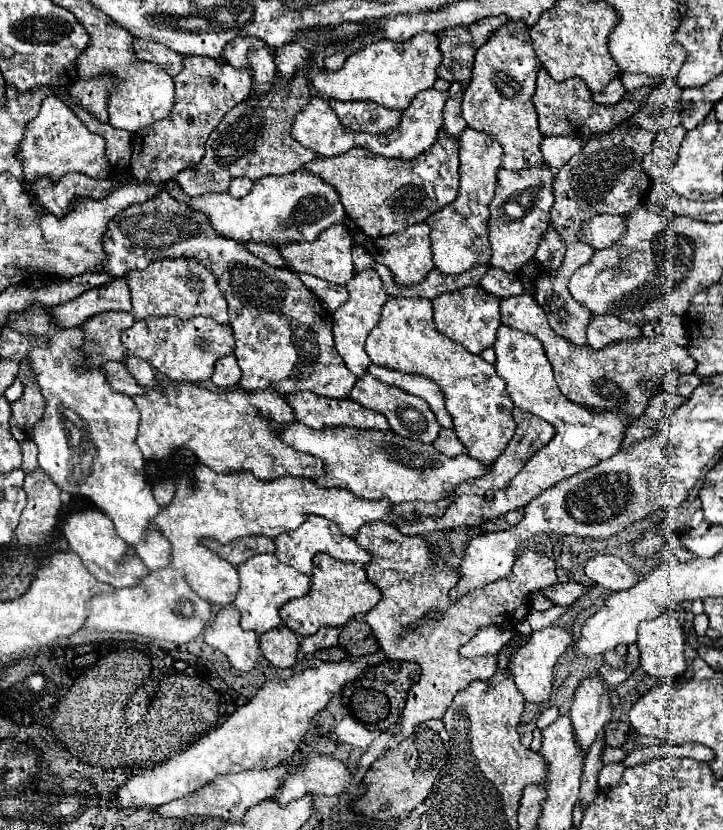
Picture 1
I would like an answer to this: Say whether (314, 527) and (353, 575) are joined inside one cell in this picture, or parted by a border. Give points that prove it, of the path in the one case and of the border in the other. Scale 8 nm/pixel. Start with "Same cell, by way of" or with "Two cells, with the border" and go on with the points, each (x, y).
Two cells, with the border (310, 577), (313, 571), (314, 557), (320, 553), (329, 554), (335, 560), (353, 562), (353, 564), (364, 566)

